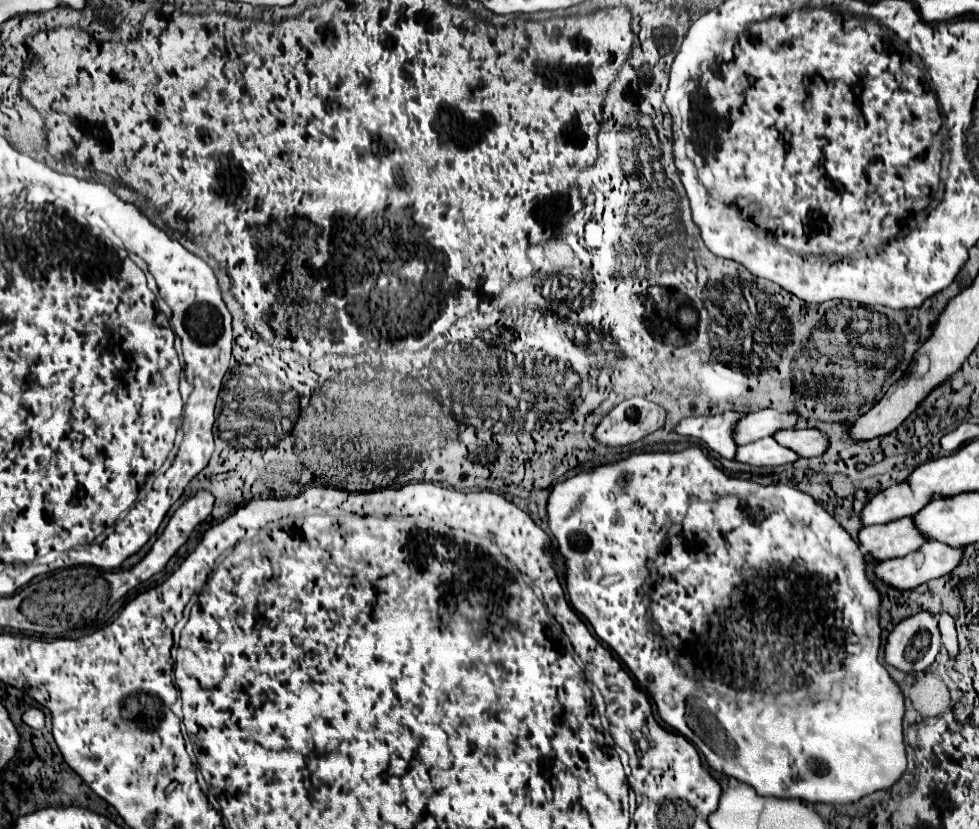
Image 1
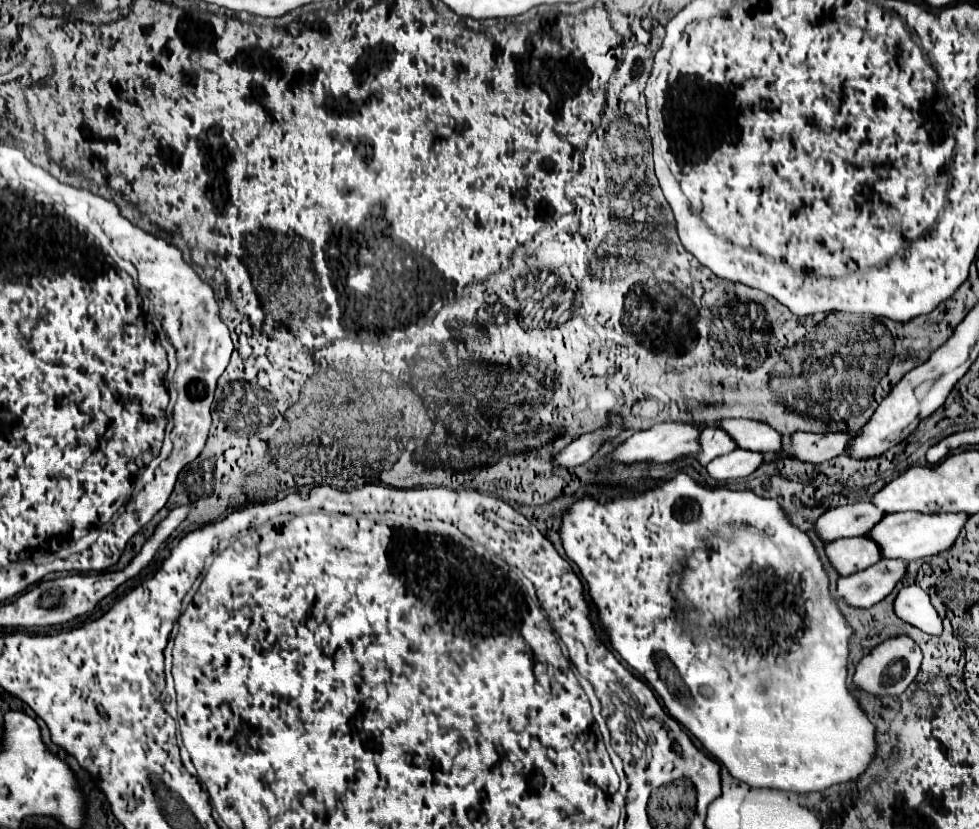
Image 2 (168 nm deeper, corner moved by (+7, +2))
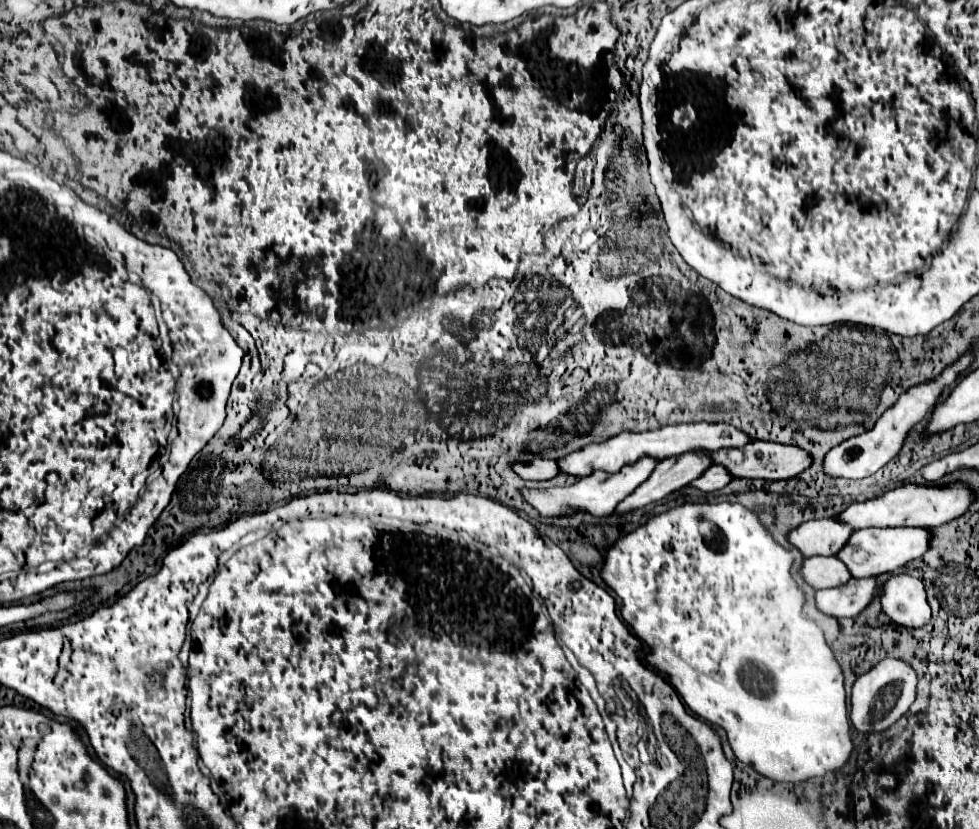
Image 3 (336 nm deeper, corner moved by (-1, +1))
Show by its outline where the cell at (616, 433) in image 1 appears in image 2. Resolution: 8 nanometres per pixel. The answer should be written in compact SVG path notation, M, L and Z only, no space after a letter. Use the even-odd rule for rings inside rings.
M611 416L611 426L591 432L591 434L583 434L581 438L577 438L575 442L571 442L567 448L563 448L561 452L553 454L553 466L561 466L561 468L571 468L571 466L581 466L587 464L593 454L599 450L599 446L613 438L615 434L619 434L623 430L621 426L621 418L619 416Z

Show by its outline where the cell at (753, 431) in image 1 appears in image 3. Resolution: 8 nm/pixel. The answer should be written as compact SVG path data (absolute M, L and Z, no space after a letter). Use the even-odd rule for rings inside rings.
M691 451L691 455L679 455L675 459L665 459L655 467L651 477L635 489L625 501L621 501L615 509L617 515L623 515L631 509L645 507L651 501L659 501L671 491L677 491L691 481L695 481L699 475L703 475L713 463L707 459L711 455L709 451Z

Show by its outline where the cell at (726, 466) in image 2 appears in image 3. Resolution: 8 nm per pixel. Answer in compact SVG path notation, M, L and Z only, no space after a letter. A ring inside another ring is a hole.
M709 467L699 479L695 479L691 485L705 491L705 493L711 493L711 491L719 491L723 489L727 483L731 483L735 477L733 475L727 475L727 471L723 471L723 467Z

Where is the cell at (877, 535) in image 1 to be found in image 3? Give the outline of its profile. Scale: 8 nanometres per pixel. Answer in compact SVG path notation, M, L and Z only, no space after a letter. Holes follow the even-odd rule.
M815 555L805 559L803 577L815 589L827 589L827 587L837 587L841 583L847 583L851 579L851 573L833 555L831 557Z

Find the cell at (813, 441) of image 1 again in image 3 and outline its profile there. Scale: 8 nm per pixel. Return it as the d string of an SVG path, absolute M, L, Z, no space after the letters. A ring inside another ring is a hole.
M679 423L679 425L667 425L655 431L645 431L645 433L619 433L615 437L609 437L607 441L601 443L591 443L581 451L575 451L563 459L559 459L559 467L561 473L569 473L569 475L589 475L597 469L607 471L607 473L617 473L623 465L627 463L635 463L637 459L641 459L643 455L651 455L657 459L667 459L673 455L681 455L685 451L695 451L695 449L709 449L709 451L717 451L717 449L731 449L731 447L743 447L743 443L751 443L751 437L745 431L739 431L737 427L729 425L729 423Z

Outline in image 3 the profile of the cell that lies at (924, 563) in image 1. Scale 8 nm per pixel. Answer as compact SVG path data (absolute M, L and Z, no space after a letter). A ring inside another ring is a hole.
M877 577L871 579L849 579L847 583L831 589L817 591L817 607L833 617L857 617L873 597L879 597Z

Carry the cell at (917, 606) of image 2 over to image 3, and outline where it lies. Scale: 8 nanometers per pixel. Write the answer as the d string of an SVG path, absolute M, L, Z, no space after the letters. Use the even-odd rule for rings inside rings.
M893 575L881 591L883 611L905 627L923 627L931 621L931 607L927 603L925 585L911 575Z

